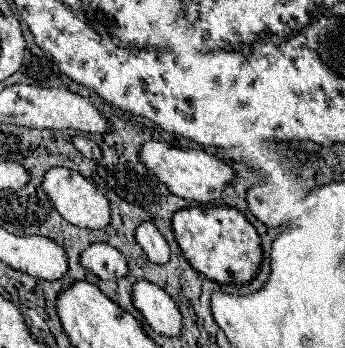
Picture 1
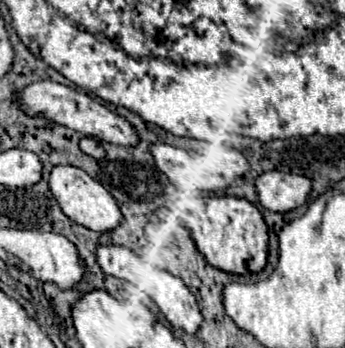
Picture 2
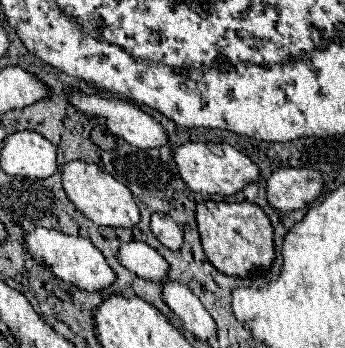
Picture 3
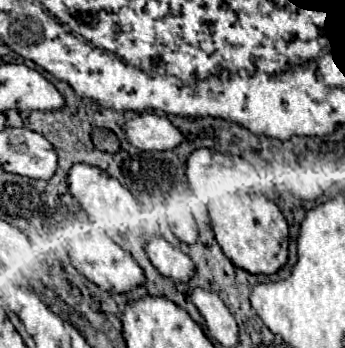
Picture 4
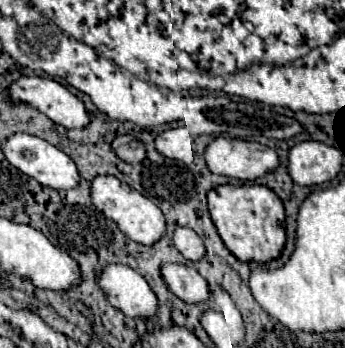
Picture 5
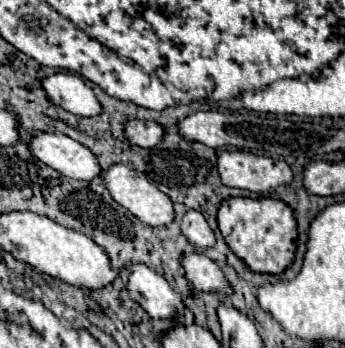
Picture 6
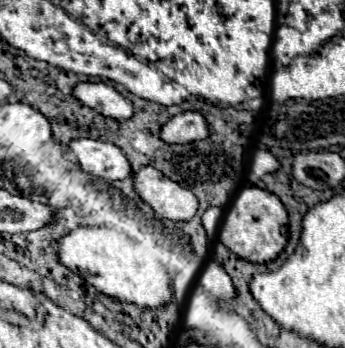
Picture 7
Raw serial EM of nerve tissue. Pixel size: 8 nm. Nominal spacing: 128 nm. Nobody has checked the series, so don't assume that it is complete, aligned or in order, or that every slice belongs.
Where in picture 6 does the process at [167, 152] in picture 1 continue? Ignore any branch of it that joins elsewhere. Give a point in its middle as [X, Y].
[240, 170]

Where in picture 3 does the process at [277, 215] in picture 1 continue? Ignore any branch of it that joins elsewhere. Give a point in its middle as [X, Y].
[289, 189]

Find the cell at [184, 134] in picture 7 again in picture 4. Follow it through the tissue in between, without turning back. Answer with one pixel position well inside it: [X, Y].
[105, 141]

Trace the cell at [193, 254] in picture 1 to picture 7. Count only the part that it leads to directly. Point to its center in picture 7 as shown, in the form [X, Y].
[251, 221]

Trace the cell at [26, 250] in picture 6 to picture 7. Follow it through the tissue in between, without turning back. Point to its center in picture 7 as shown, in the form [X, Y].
[109, 265]

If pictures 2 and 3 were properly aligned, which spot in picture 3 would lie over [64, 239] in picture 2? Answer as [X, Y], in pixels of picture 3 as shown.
[66, 234]

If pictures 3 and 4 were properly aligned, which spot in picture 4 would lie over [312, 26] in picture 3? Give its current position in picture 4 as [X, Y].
[304, 29]

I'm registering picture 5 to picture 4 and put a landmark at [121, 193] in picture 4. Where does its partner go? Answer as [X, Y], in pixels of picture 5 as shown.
[130, 203]

